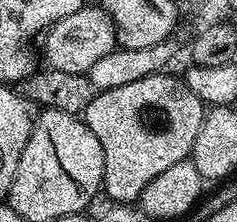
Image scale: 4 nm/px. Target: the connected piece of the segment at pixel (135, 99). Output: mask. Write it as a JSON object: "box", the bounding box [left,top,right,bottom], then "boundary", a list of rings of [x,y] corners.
{"box":[81,73,205,204],"boundary":[[[169,73],[152,74],[127,85],[98,92],[83,110],[81,118],[93,137],[101,141],[105,157],[102,190],[107,191],[115,204],[134,204],[138,201],[158,175],[177,165],[177,161],[190,156],[197,141],[197,133],[201,133],[205,114],[203,99],[197,97],[197,93],[193,93],[193,89],[189,89],[189,85],[182,78],[174,79],[165,74]]]}

